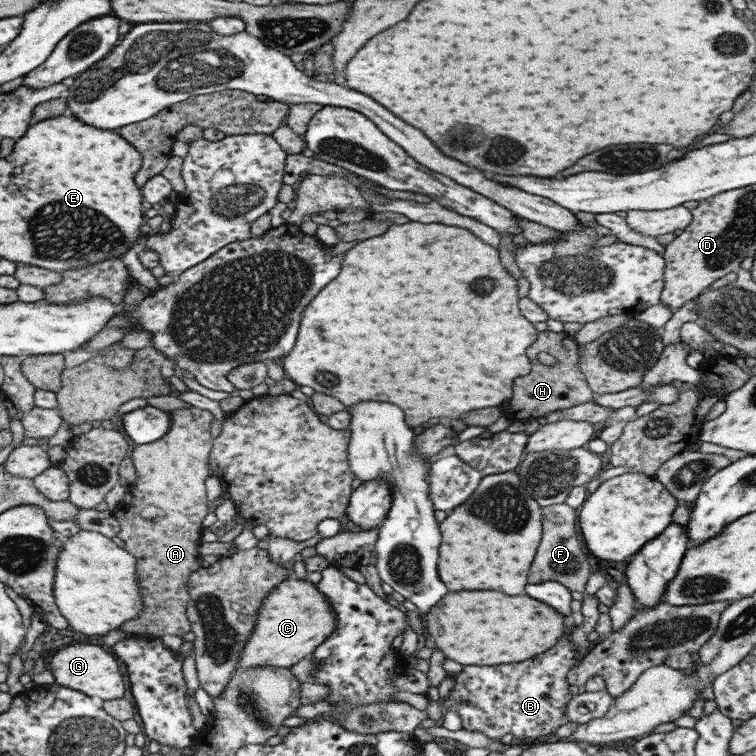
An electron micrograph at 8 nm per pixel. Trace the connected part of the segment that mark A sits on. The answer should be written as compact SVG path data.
M174 409L169 411L169 428L167 432L149 444L136 445L131 450L130 458L135 468L135 480L120 501L111 505L114 517L119 523L118 536L123 541L123 549L135 558L135 575L140 584L140 594L143 602L142 614L133 621L121 626L118 630L127 634L149 636L179 636L191 631L186 616L186 605L189 601L187 593L187 578L191 572L201 568L200 555L197 553L202 532L201 520L207 514L204 480L209 476L207 457L211 450L212 438L209 424L213 416L207 410Z

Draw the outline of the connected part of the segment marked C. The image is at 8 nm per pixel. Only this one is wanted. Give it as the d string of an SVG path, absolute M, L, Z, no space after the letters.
M287 578L271 588L263 598L255 614L253 629L243 644L243 649L234 668L235 670L253 667L292 668L293 664L299 660L309 658L315 648L327 639L327 636L334 630L334 622L336 621L332 611L313 584L303 579Z

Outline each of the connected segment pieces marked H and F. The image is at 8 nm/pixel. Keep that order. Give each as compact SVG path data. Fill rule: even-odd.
M541 331L537 339L527 348L527 358L530 371L525 376L518 377L513 384L513 396L504 404L504 416L512 420L513 416L519 418L537 418L547 412L571 408L584 402L589 402L595 394L587 387L586 380L579 372L577 366L579 349L576 347L574 337L569 333ZM539 352L547 352L556 358L554 365L543 365L537 360Z
M564 502L553 504L541 509L541 540L537 554L533 558L533 564L527 574L527 582L539 582L539 580L555 580L563 584L570 592L583 593L587 577L593 571L593 562L583 543L581 534L577 532L575 526L574 508Z

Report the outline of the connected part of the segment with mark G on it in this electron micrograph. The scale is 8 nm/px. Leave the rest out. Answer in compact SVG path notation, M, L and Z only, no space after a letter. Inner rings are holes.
M93 644L69 645L51 658L50 667L53 682L87 696L98 696L104 701L123 698L125 694L125 680L119 670L119 662L106 648L93 646Z

